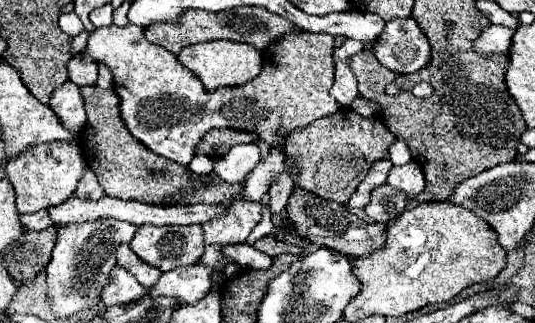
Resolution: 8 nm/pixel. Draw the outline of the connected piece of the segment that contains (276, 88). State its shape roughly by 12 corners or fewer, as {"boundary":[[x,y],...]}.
{"boundary":[[132,23],[86,45],[122,119],[182,165],[210,129],[270,149],[332,115],[330,35],[290,31],[208,91]]}

